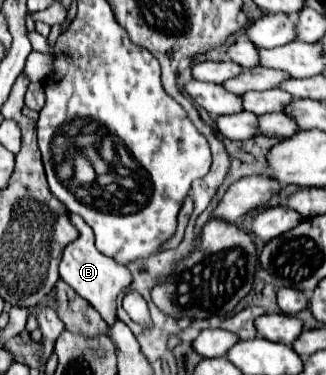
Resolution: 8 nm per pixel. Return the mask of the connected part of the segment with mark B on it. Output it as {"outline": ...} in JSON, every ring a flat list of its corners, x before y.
{"outline":[[70,215,72,225,78,229,80,237,76,241,72,241,70,245,66,245,62,261,60,261,60,277,80,295,84,297,100,315,106,323,114,325,116,317,116,299,118,295,132,283,132,275,124,265,118,265,114,259,104,257,96,245,94,245,94,233,92,229,86,225,86,221,82,221,82,217,78,215]]}

